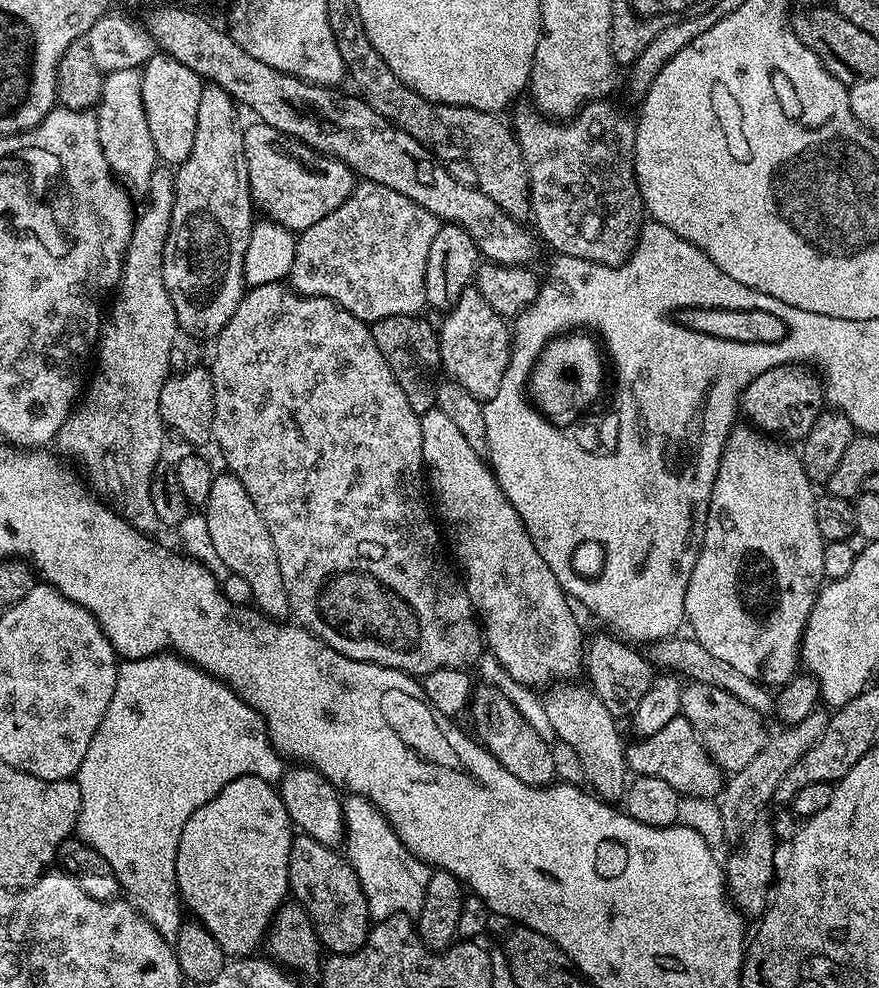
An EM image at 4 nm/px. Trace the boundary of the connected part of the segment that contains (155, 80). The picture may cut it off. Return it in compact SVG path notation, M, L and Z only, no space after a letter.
M157 54L145 62L141 71L142 106L146 110L146 126L150 126L150 138L154 140L154 150L157 157L165 165L179 166L190 158L190 150L194 150L194 130L198 130L198 101L202 99L204 84L200 76L190 70L190 66L182 66L182 62L173 56Z

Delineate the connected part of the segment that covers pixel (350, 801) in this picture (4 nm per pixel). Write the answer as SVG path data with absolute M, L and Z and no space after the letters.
M352 794L344 800L344 834L346 859L360 880L369 917L377 921L397 914L419 913L426 894L426 865L405 846L388 825L388 819L366 796Z

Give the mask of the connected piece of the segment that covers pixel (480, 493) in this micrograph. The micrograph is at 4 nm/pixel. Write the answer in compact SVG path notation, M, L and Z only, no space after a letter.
M432 408L420 417L420 429L430 496L438 516L440 511L442 524L444 519L446 540L454 556L456 551L455 559L464 563L463 575L466 577L468 597L472 599L472 607L478 613L487 651L504 667L507 679L517 684L548 686L557 678L576 678L574 676L581 675L582 649L586 644L586 636L580 633L580 624L572 613L570 597L554 578L550 566L542 562L538 550L534 550L534 542L522 518L518 518L514 506L510 506L506 494L498 486L489 461L472 449L470 442L466 442L466 437L462 435L462 430L458 430L456 423L442 414L440 408Z

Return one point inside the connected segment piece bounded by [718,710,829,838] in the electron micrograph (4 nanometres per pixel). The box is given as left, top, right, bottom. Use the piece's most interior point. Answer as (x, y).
(745, 793)

